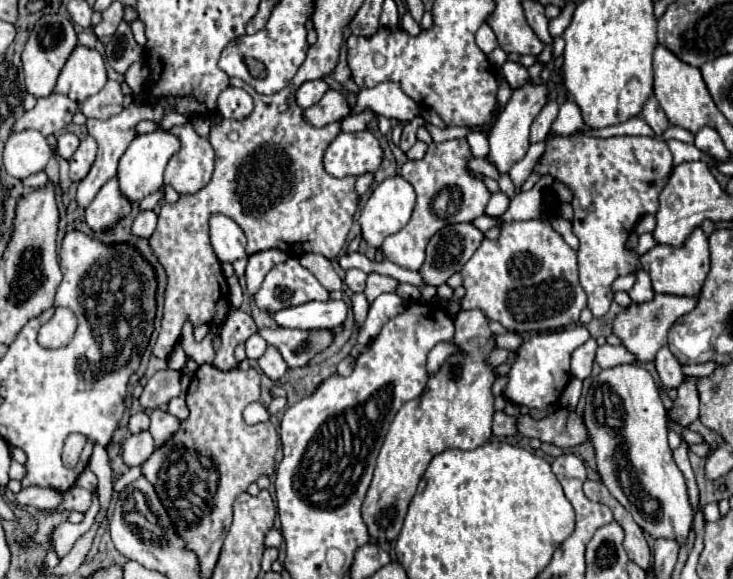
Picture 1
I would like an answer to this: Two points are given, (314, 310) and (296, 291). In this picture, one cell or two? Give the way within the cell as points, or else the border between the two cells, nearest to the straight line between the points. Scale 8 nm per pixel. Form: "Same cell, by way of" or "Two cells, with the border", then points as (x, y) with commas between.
Two cells, with the border (274, 314), (277, 313), (277, 311), (281, 311), (281, 309), (302, 305), (303, 303), (308, 303), (309, 301), (328, 301), (330, 299)

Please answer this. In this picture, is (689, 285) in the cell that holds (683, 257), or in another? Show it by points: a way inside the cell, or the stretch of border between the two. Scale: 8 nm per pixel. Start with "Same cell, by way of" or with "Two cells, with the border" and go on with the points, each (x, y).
Same cell, by way of (682, 280)

